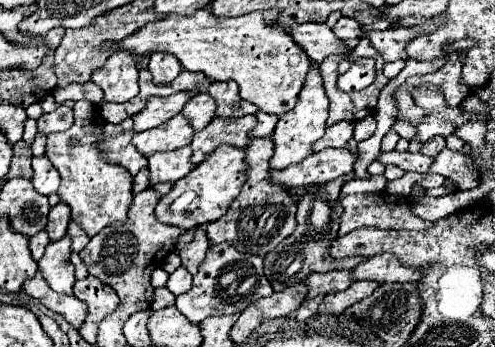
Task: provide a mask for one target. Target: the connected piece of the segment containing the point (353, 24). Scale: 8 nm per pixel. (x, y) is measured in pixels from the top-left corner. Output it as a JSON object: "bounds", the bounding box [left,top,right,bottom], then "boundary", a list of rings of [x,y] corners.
{"bounds":[332,17,360,49],"boundary":[[[342,17],[334,27],[332,27],[334,35],[338,39],[342,39],[342,43],[348,49],[354,49],[358,45],[358,33],[360,33],[360,23],[352,17]]]}

